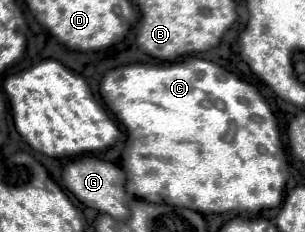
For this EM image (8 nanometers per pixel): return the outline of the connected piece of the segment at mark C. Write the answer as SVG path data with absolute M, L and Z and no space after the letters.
M191 56L173 63L132 63L122 65L122 67L110 69L104 75L102 85L100 85L100 95L102 95L104 103L106 103L106 107L116 115L116 119L122 123L122 127L128 133L120 162L123 171L127 175L126 191L130 195L146 199L146 201L156 201L156 203L162 201L162 203L168 203L168 205L180 205L180 207L196 209L202 215L230 213L230 211L257 215L263 209L272 209L272 207L278 207L282 203L282 193L284 193L284 185L286 185L286 176L283 169L287 165L287 155L280 139L276 117L270 111L270 107L266 105L266 99L256 91L254 85L238 79L234 73L230 73L224 67L220 67L218 63Z

